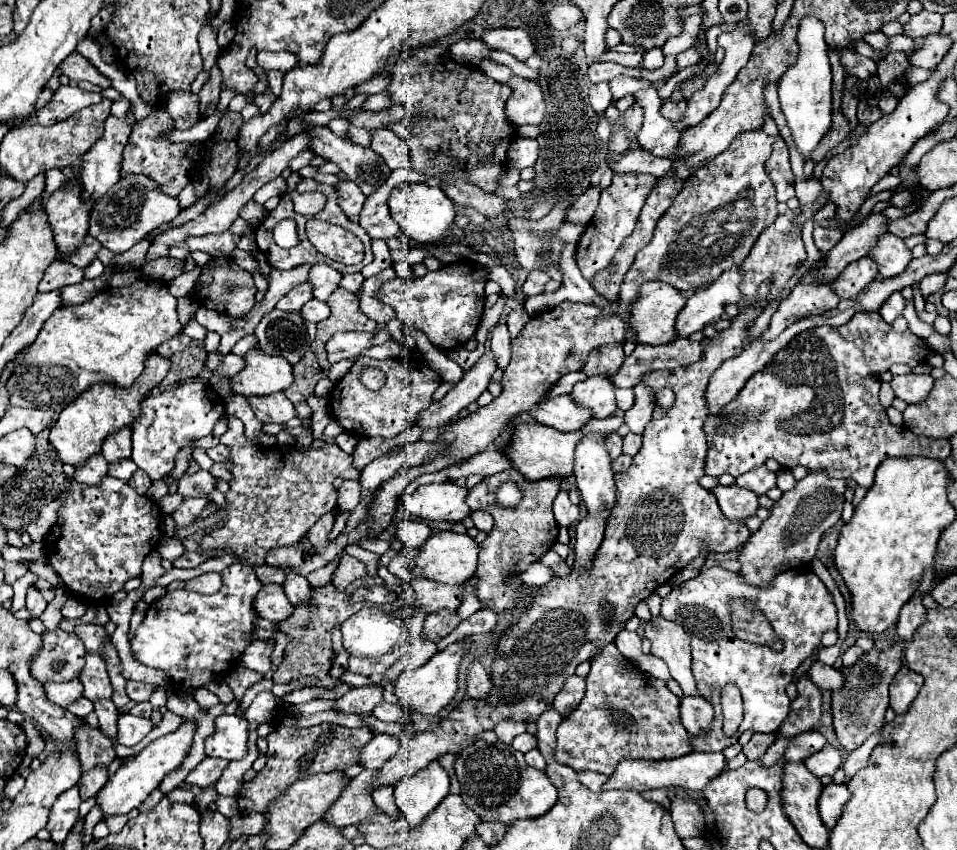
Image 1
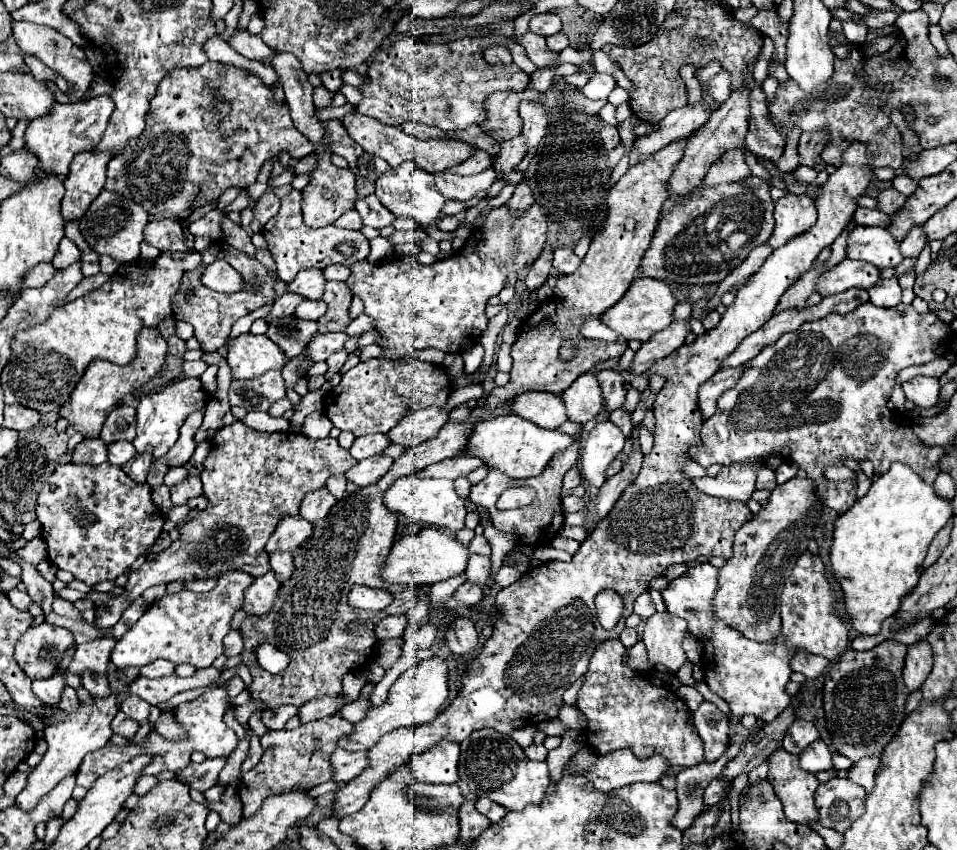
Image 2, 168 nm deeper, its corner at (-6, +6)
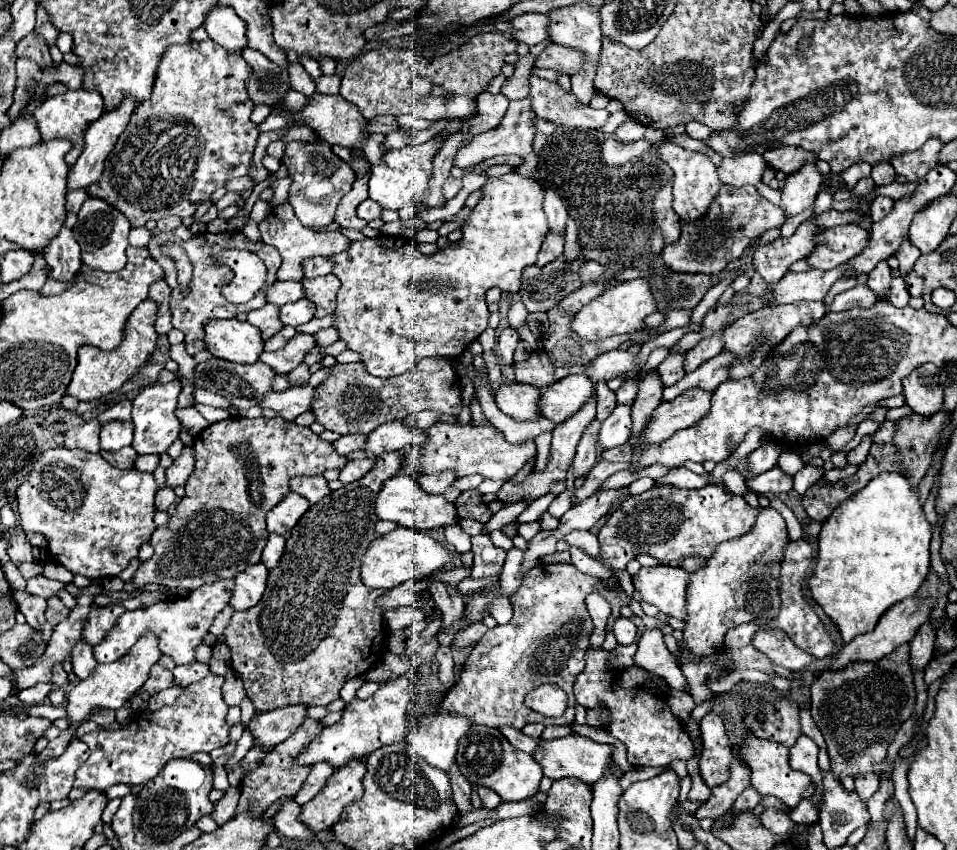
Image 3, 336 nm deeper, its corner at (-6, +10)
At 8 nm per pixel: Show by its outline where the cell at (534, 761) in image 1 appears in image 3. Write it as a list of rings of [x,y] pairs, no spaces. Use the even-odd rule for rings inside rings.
[[[503,727],[501,733],[509,739],[511,745],[515,745],[515,749],[519,751],[525,751],[529,755],[535,753],[535,749],[541,745],[541,739],[535,739],[535,737],[527,737],[523,731],[519,729],[513,729],[513,727]]]

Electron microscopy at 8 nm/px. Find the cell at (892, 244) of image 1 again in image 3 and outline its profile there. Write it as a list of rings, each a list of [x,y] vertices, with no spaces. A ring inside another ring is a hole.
[[[841,225],[825,229],[817,235],[817,247],[807,257],[817,269],[833,269],[839,263],[851,261],[869,245],[869,231],[859,225]]]

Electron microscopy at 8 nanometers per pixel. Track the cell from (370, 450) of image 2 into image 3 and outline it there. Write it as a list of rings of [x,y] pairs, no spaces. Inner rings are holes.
[[[343,435],[341,439],[337,439],[337,441],[333,443],[333,447],[335,447],[341,455],[349,455],[349,453],[353,453],[353,451],[361,451],[365,439],[367,439],[367,435]]]

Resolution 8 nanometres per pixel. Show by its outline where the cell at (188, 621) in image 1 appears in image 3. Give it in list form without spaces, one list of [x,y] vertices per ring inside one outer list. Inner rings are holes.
[[[223,579],[223,581],[215,581],[211,585],[203,585],[195,591],[191,591],[187,597],[163,599],[163,601],[149,605],[149,607],[125,611],[119,617],[117,627],[111,633],[107,633],[105,641],[93,649],[95,659],[99,663],[111,663],[111,661],[123,657],[135,645],[135,641],[139,641],[139,637],[143,637],[143,633],[151,631],[159,639],[159,649],[163,655],[169,655],[177,665],[193,663],[195,661],[195,649],[201,645],[201,641],[207,635],[217,613],[221,613],[229,605],[233,589],[235,589],[235,581]]]

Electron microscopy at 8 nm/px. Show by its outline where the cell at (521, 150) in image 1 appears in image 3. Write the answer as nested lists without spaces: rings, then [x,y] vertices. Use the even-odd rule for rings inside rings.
[[[529,75],[529,99],[537,117],[555,121],[569,129],[599,129],[609,119],[609,111],[579,105],[577,99],[563,93],[557,83],[545,81],[537,75]]]

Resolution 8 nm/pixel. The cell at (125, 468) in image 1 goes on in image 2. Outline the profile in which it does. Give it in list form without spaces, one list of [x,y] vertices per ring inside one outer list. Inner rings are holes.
[[[115,441],[115,443],[107,445],[107,451],[109,451],[109,463],[117,465],[117,467],[127,463],[137,453],[131,441]]]

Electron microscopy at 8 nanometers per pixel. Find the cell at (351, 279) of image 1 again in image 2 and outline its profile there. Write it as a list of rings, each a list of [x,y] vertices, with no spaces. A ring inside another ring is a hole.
[[[327,265],[323,269],[323,277],[327,281],[345,281],[351,275],[351,271],[345,265]]]

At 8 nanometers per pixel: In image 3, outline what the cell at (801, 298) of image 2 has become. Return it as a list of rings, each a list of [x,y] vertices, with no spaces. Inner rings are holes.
[[[801,301],[801,303],[787,303],[787,305],[773,305],[773,307],[763,307],[755,313],[749,313],[741,319],[737,319],[733,325],[729,325],[723,331],[723,339],[725,339],[725,349],[731,353],[737,353],[737,361],[731,367],[731,379],[741,379],[751,375],[761,363],[763,359],[769,355],[769,351],[785,339],[785,335],[789,335],[797,325],[811,325],[815,321],[819,321],[825,315],[825,305],[823,303],[815,303],[815,301]]]

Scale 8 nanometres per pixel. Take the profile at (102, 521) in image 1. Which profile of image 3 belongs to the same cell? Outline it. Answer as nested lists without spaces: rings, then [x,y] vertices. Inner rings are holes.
[[[59,447],[45,451],[29,477],[17,489],[17,511],[25,533],[31,529],[47,537],[47,551],[57,563],[89,579],[115,577],[129,565],[133,557],[137,557],[139,547],[149,541],[151,533],[157,529],[153,523],[155,493],[157,485],[151,473],[141,473],[137,469],[121,471],[109,465],[101,455]]]

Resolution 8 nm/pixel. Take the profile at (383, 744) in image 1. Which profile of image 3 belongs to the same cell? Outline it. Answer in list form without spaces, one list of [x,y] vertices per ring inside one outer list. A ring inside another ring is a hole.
[[[315,763],[307,781],[305,781],[305,785],[297,793],[297,803],[305,805],[307,801],[311,801],[325,787],[325,783],[333,775],[333,771],[335,769],[331,769],[331,765],[327,765],[327,763]]]

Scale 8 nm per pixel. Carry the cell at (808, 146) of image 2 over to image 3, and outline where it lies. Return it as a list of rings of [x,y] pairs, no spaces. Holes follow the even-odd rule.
[[[781,145],[775,149],[769,149],[767,153],[763,153],[765,161],[785,173],[795,173],[799,171],[805,163],[815,163],[817,157],[811,151],[799,149],[799,147],[791,147],[791,145]]]

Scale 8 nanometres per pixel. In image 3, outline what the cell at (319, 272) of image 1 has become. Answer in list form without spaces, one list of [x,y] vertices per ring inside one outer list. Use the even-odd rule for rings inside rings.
[[[275,281],[267,289],[267,303],[285,305],[303,299],[303,281]]]

